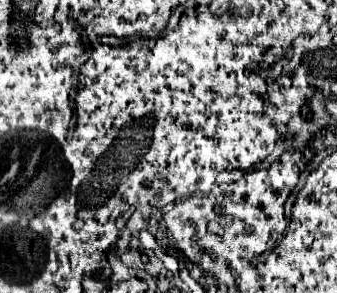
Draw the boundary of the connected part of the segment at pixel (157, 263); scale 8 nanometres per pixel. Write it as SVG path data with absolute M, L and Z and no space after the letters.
M152 251L145 252L148 256L148 262L145 264L144 269L152 275L159 276L163 269L163 263L160 259L156 258Z

